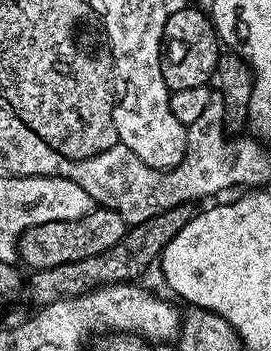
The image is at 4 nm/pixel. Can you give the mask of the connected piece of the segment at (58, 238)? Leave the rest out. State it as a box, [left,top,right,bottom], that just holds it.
[18,207,126,269]

